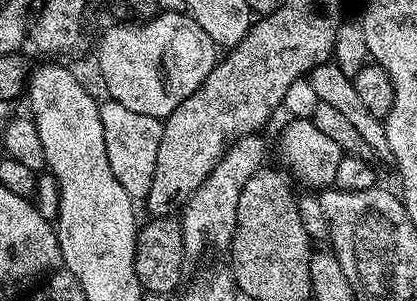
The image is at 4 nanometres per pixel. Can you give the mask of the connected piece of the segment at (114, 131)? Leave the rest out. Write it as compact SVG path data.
M106 98L98 105L100 122L104 126L104 146L108 150L108 166L112 166L112 174L116 174L116 182L128 190L135 201L145 201L150 193L152 178L156 174L158 147L162 138L163 121L156 116L136 114L136 110L128 110L128 106L120 106L120 102Z

